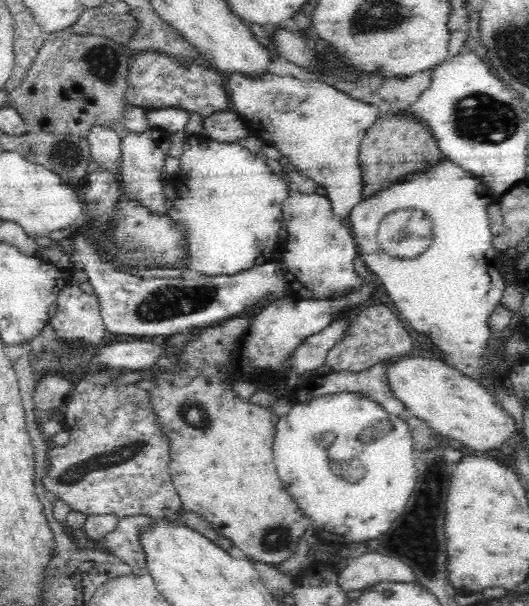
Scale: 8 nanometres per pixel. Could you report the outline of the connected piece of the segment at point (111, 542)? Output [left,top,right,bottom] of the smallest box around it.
[102,515,147,568]

